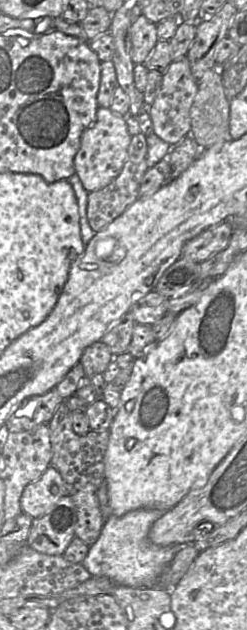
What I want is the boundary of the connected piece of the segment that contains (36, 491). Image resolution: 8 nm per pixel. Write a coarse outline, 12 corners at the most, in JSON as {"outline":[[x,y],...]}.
{"outline":[[51,465],[25,487],[22,512],[42,517],[67,495],[66,482]]}

